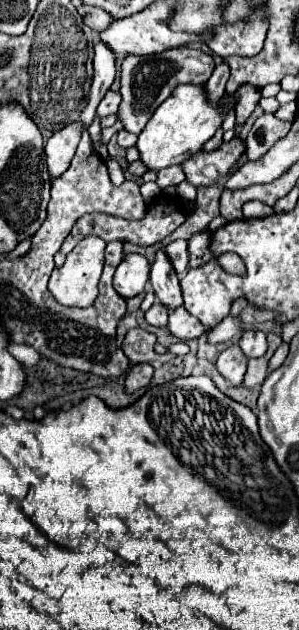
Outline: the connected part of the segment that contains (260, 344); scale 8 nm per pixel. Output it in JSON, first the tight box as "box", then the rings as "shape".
{"box":[239,331,267,357],"shape":[[[245,331],[239,339],[239,345],[247,357],[263,357],[267,351],[267,339],[263,331]]]}

